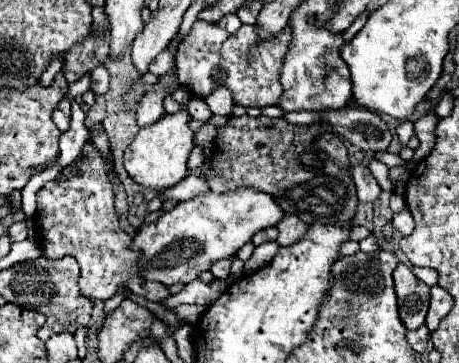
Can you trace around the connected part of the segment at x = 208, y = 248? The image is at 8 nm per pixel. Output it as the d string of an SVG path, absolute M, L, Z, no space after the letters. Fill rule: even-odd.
M235 190L233 194L201 194L197 198L179 202L173 210L165 212L159 220L143 224L135 238L131 248L137 250L141 256L137 260L139 266L139 276L151 282L161 282L163 286L173 286L177 282L187 284L191 280L195 280L201 272L211 270L213 262L223 260L233 256L243 244L247 244L251 240L251 236L263 228L275 226L279 220L283 218L281 210L277 210L277 204L273 202L273 198L269 198L269 194L257 194L257 190Z

